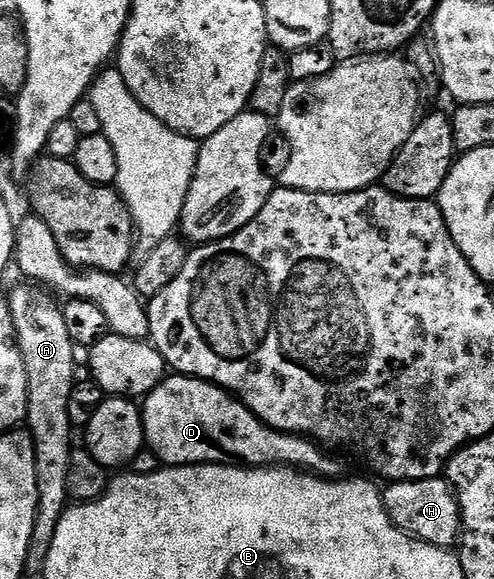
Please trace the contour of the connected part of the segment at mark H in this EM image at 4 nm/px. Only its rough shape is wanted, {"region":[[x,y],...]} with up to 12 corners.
{"region":[[443,477],[383,487],[389,520],[443,550],[461,541],[460,505]]}

